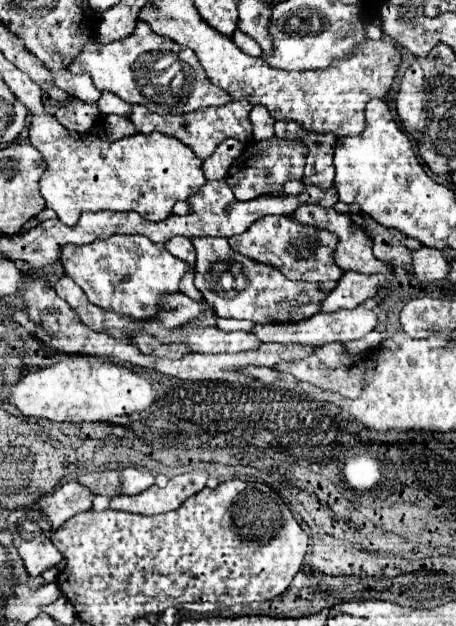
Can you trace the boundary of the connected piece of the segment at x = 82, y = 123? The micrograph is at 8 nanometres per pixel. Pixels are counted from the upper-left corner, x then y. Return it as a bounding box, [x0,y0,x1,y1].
[55,100,99,132]

